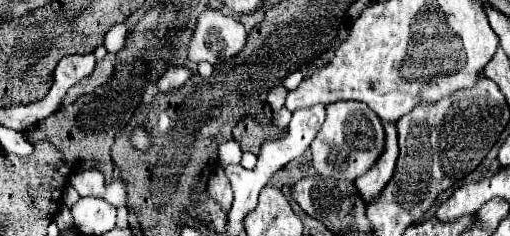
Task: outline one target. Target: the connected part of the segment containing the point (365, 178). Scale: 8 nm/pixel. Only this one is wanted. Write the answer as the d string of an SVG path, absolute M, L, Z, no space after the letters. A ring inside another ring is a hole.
M384 123L384 131L386 131L386 145L384 145L384 155L380 155L380 161L374 163L366 175L360 175L360 179L356 179L356 187L362 195L362 199L366 203L372 203L380 191L386 187L386 183L390 181L394 167L396 167L396 159L398 159L398 131L394 123Z

